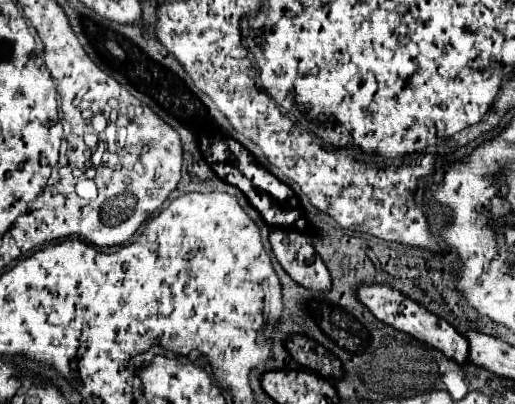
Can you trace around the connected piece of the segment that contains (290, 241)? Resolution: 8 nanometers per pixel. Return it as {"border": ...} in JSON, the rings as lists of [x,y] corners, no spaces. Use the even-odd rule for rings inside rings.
{"border":[[[274,229],[270,233],[272,251],[282,269],[302,287],[328,293],[332,289],[330,273],[312,247],[312,237],[296,229]]]}

